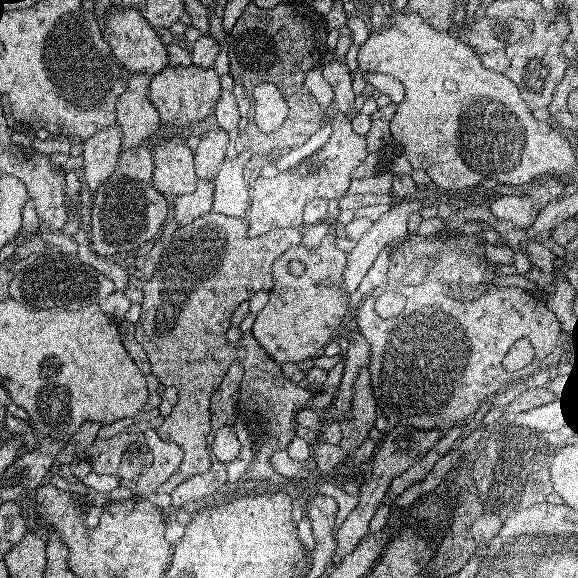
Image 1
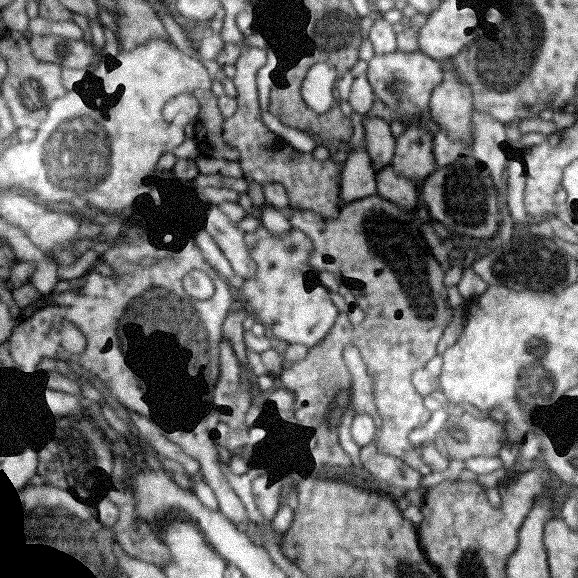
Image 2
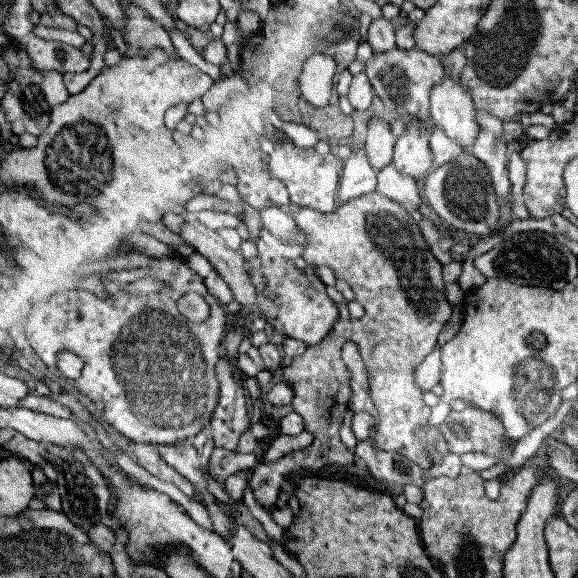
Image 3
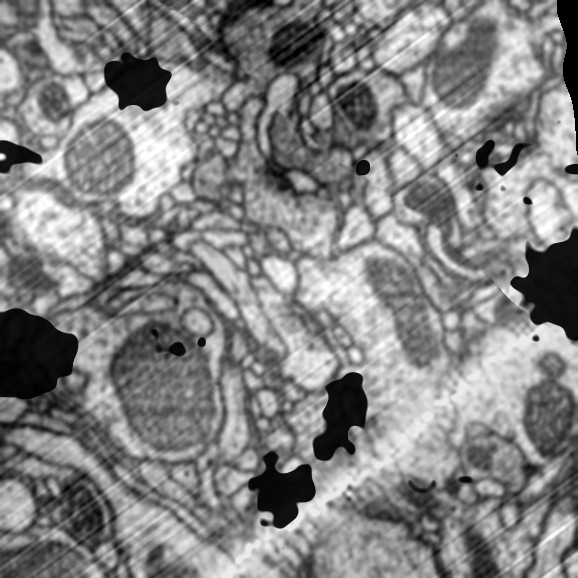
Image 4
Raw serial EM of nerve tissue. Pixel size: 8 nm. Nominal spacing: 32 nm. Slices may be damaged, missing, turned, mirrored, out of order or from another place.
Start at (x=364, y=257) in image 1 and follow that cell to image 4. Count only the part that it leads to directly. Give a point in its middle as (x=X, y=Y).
(x=236, y=282)

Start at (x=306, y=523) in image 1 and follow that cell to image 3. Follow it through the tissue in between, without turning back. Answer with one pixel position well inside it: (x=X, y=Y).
(x=283, y=516)

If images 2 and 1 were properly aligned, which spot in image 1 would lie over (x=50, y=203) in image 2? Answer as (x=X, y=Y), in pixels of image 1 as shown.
(x=516, y=185)

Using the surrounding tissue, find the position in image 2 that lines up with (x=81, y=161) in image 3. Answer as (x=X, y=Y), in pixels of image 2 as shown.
(x=80, y=156)

